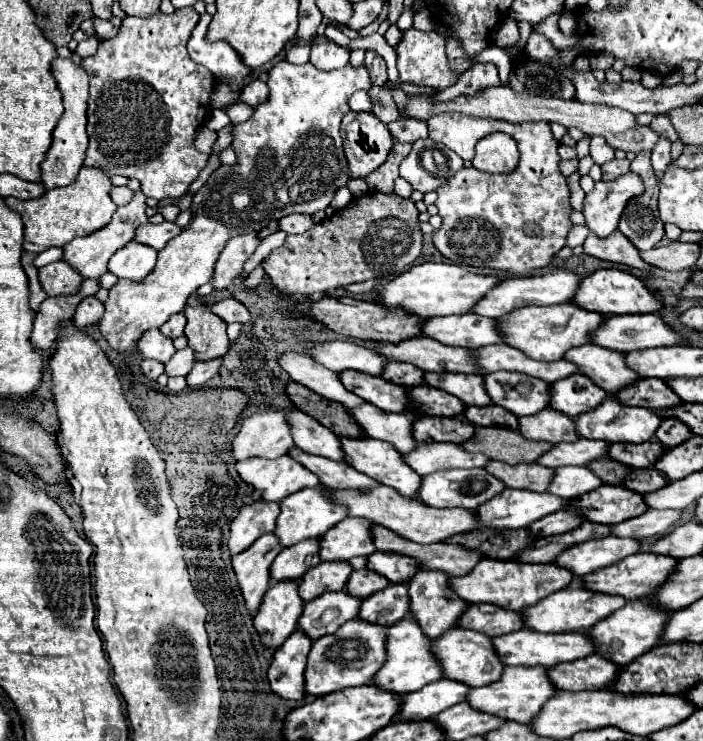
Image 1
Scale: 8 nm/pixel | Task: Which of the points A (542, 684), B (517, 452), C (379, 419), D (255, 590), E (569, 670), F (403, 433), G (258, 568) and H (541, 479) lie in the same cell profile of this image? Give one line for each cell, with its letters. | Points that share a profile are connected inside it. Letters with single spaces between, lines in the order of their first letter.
A
B
C F
D G
E
H

